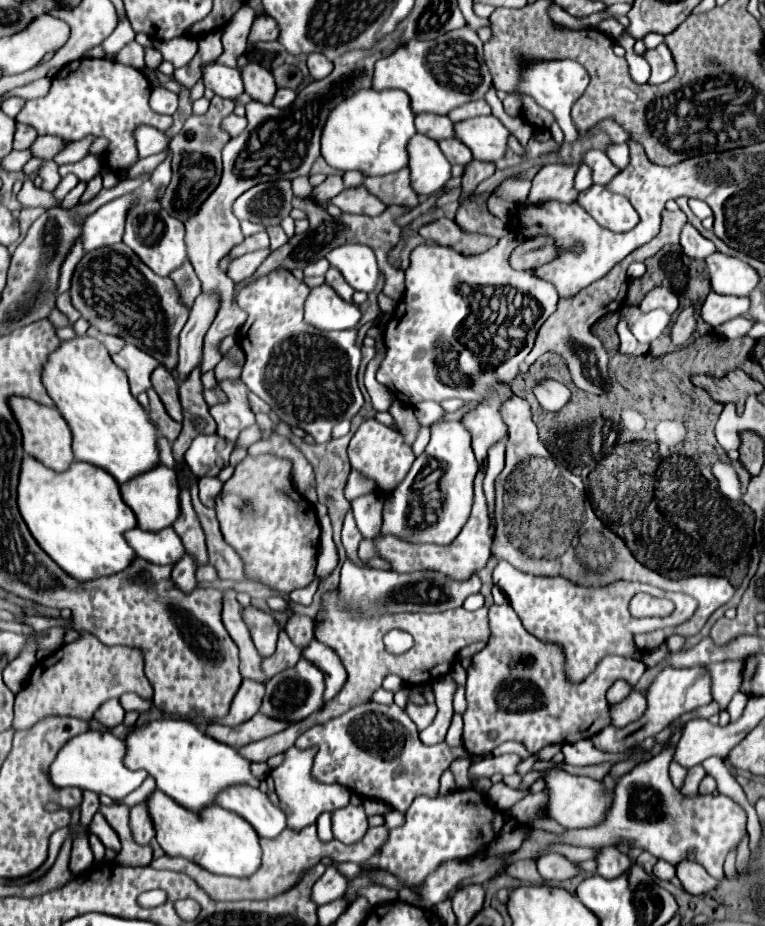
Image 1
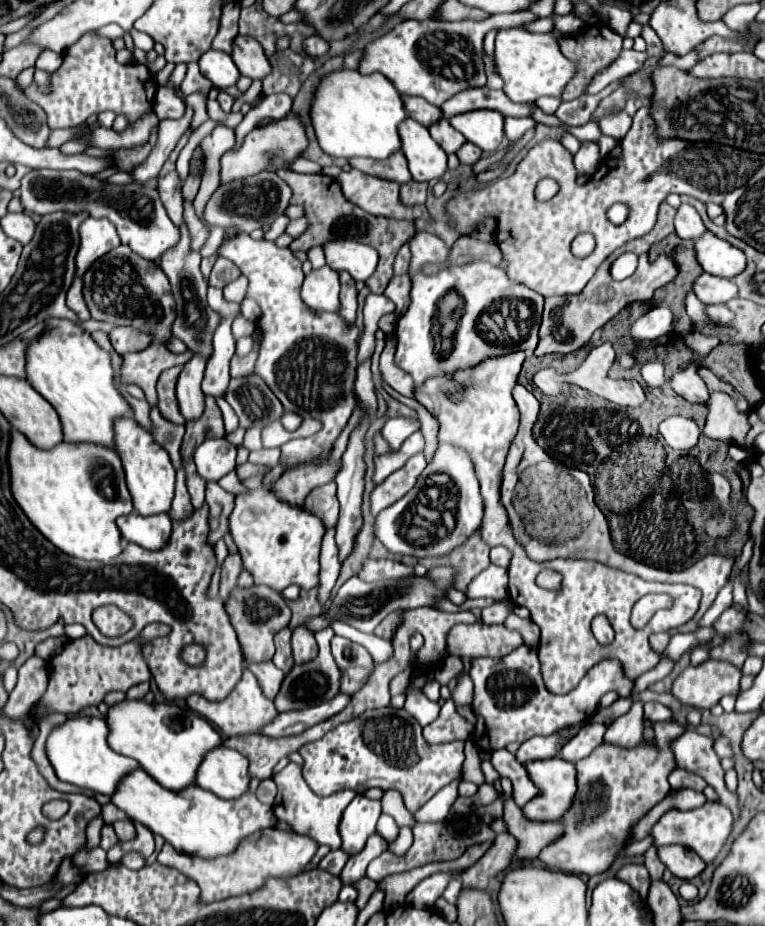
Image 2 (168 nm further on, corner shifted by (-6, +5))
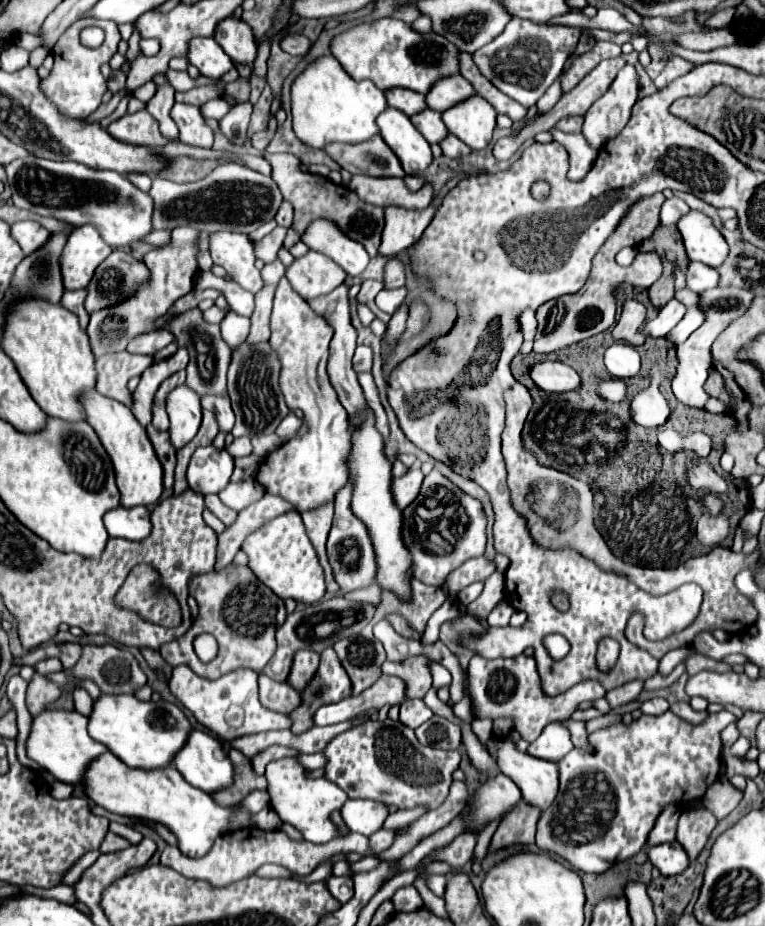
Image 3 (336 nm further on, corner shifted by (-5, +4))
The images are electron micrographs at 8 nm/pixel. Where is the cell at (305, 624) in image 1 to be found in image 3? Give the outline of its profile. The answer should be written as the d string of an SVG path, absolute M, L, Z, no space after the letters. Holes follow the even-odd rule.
M301 650L295 654L293 658L293 666L291 666L291 674L289 674L289 684L297 690L303 692L305 686L311 682L311 678L315 676L319 666L319 656L311 650Z

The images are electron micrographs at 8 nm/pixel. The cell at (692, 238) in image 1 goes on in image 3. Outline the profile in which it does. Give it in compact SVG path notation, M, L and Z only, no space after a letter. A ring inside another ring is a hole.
M667 198L661 206L661 224L677 224L683 212L689 212L689 206L681 198Z

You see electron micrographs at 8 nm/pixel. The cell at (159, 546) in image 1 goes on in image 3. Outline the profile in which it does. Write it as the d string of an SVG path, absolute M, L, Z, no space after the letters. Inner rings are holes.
M117 506L103 516L103 524L113 538L127 538L127 540L141 540L149 536L149 510L145 506L123 508Z

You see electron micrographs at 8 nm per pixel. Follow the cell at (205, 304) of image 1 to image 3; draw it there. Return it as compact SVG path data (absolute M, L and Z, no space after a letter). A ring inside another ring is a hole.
M183 384L169 394L167 400L167 414L169 414L169 438L175 450L183 448L199 430L201 424L201 402L195 392Z

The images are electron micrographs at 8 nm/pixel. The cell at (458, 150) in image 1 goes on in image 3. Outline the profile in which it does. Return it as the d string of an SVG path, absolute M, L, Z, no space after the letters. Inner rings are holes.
M425 108L423 112L415 114L411 118L411 122L425 136L425 140L429 144L441 142L445 138L445 134L447 134L447 128L445 128L445 124L441 120L441 114L435 112L435 110L431 110L431 108Z

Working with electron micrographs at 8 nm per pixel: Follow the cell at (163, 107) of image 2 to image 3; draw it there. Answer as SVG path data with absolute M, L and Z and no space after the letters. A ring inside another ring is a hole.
M177 104L171 108L173 122L179 128L179 142L199 148L211 148L213 146L213 130L205 124L205 120L199 114L197 106L189 104Z

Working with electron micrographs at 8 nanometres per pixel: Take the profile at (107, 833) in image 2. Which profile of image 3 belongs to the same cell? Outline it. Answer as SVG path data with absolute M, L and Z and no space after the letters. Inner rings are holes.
M107 832L107 836L105 836L105 840L103 840L99 851L101 854L109 854L117 852L117 850L126 849L127 846L129 846L129 842L125 838L121 838L121 836L117 836L113 832Z

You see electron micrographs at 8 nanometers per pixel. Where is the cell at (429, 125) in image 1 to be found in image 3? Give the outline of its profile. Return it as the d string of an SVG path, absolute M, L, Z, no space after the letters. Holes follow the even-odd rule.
M391 88L385 92L385 98L387 98L387 104L391 108L397 108L401 112L405 112L407 116L413 116L421 110L425 110L425 96L423 94L417 94L417 92L409 92L405 88Z

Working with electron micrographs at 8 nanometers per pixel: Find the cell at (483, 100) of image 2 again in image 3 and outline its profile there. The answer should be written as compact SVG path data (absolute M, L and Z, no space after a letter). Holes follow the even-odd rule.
M445 76L431 86L431 90L425 96L425 102L429 108L443 112L445 108L451 108L451 104L457 104L473 94L475 92L471 84L465 82L463 76Z

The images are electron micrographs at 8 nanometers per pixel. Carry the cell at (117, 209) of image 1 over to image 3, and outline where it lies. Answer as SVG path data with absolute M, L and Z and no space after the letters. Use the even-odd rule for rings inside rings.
M79 226L69 238L61 254L63 286L67 290L87 288L95 268L111 254L111 246L105 244L93 226Z

